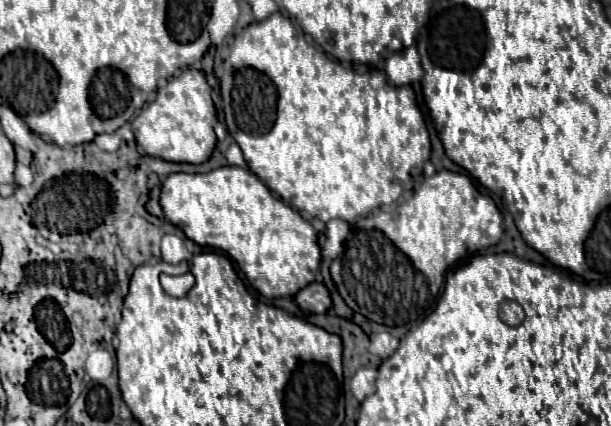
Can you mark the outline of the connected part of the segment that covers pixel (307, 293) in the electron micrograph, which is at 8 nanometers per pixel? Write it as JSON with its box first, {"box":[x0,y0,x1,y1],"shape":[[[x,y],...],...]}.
{"box":[294,283,332,313],"shape":[[[310,283],[294,295],[294,301],[302,311],[308,313],[326,313],[332,307],[328,289],[322,283]]]}

